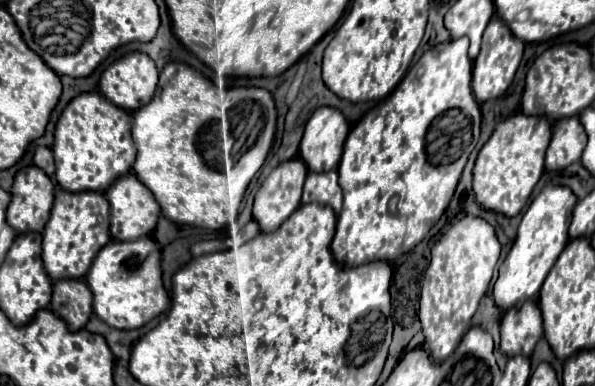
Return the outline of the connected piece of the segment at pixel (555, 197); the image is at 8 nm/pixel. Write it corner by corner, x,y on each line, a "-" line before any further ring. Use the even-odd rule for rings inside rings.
544,186
540,194
532,200
532,204
522,216
512,250
504,258
504,264
500,264
500,274
492,290
496,306
500,306
502,310
508,310
512,306
520,308
526,300
536,298
548,270
568,244
568,224
576,202
578,198
568,186

